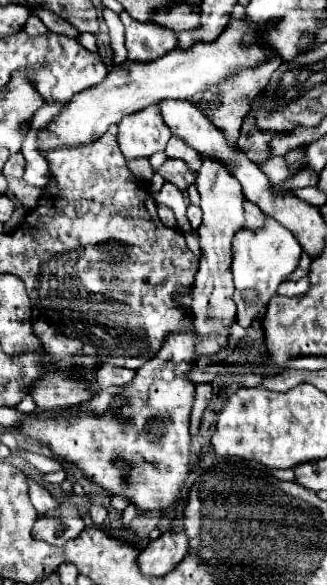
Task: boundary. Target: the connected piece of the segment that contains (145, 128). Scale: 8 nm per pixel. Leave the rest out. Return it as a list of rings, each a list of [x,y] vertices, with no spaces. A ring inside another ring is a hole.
[[[160,105],[144,107],[136,115],[128,115],[118,123],[118,145],[126,157],[126,161],[150,157],[156,151],[166,149],[166,141],[170,139],[170,131],[160,119]]]

